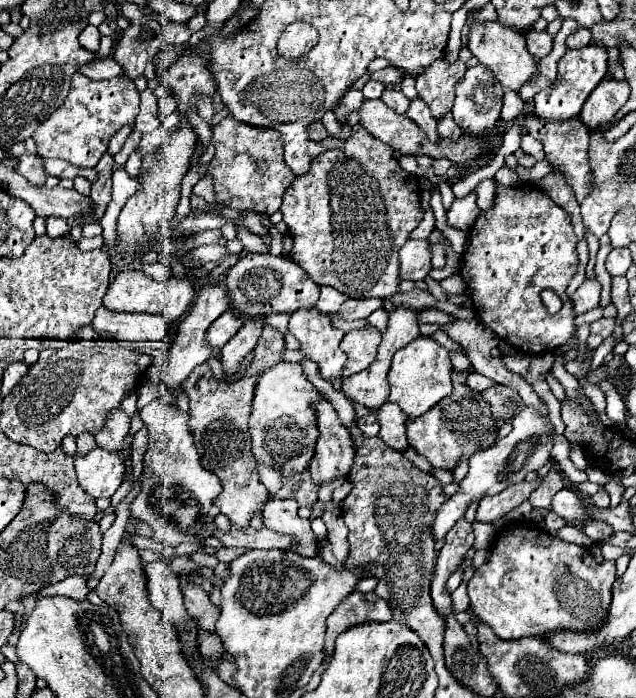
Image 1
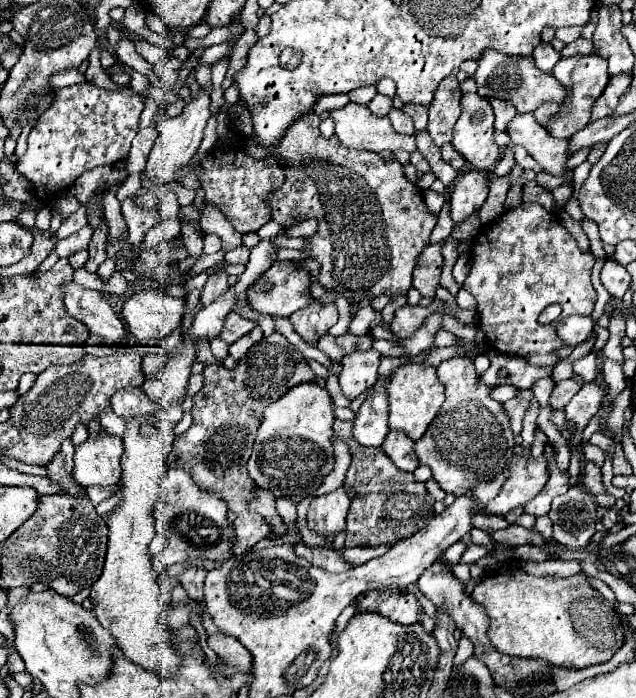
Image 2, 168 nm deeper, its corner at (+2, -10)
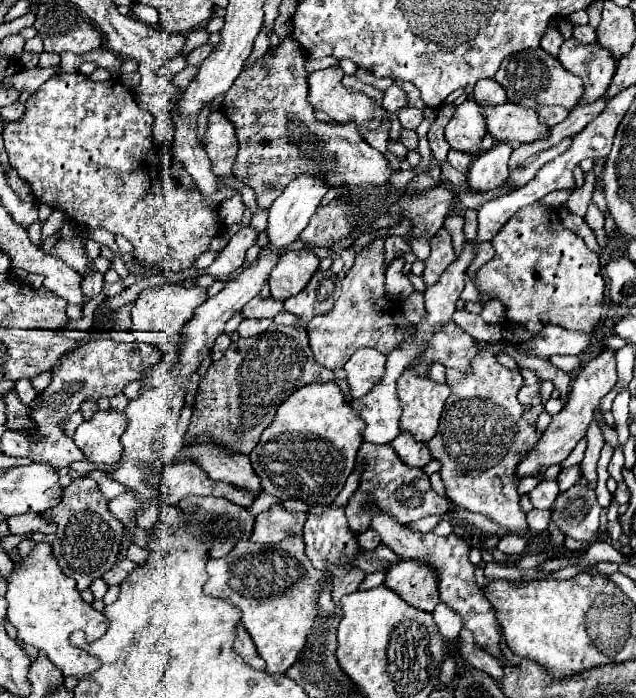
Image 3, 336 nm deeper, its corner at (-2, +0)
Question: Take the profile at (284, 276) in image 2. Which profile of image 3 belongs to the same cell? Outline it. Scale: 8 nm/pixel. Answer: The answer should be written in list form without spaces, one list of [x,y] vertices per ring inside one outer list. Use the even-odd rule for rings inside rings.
[[[308,248],[284,252],[268,280],[272,298],[286,300],[298,294],[310,282],[312,274],[318,270],[318,264],[320,258]]]

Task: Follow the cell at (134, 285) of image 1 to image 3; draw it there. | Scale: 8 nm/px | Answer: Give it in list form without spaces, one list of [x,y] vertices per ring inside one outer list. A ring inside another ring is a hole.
[[[162,284],[156,288],[146,288],[138,296],[134,308],[132,308],[132,330],[160,330],[176,334],[182,330],[182,326],[192,318],[194,308],[204,304],[208,298],[206,288],[194,286],[194,288],[182,288],[180,284]]]

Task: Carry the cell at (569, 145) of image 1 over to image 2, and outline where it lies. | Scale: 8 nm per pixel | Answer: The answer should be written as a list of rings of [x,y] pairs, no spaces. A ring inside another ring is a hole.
[[[518,114],[506,128],[510,140],[528,150],[528,154],[552,176],[566,176],[572,170],[566,166],[572,152],[568,152],[566,138],[552,138],[536,122],[532,114]]]

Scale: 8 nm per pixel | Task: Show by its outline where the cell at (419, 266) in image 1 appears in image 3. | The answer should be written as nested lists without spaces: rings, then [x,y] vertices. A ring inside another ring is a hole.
[[[440,228],[440,232],[436,232],[434,240],[430,242],[430,256],[426,260],[426,270],[422,274],[426,286],[432,286],[440,280],[442,272],[456,260],[456,252],[452,248],[452,238],[448,234],[446,228]]]

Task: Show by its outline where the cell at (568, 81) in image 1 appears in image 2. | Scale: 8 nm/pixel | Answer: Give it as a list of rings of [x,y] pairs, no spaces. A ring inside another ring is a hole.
[[[590,54],[590,56],[572,56],[572,58],[562,58],[554,70],[552,70],[554,78],[568,90],[568,96],[564,98],[564,102],[560,104],[558,112],[552,116],[552,122],[548,122],[548,126],[544,126],[548,130],[548,134],[552,134],[554,138],[570,138],[572,134],[576,134],[578,130],[582,130],[588,122],[590,122],[590,110],[594,100],[602,94],[602,90],[606,88],[610,74],[608,74],[608,66],[604,62],[602,56],[598,54]]]

